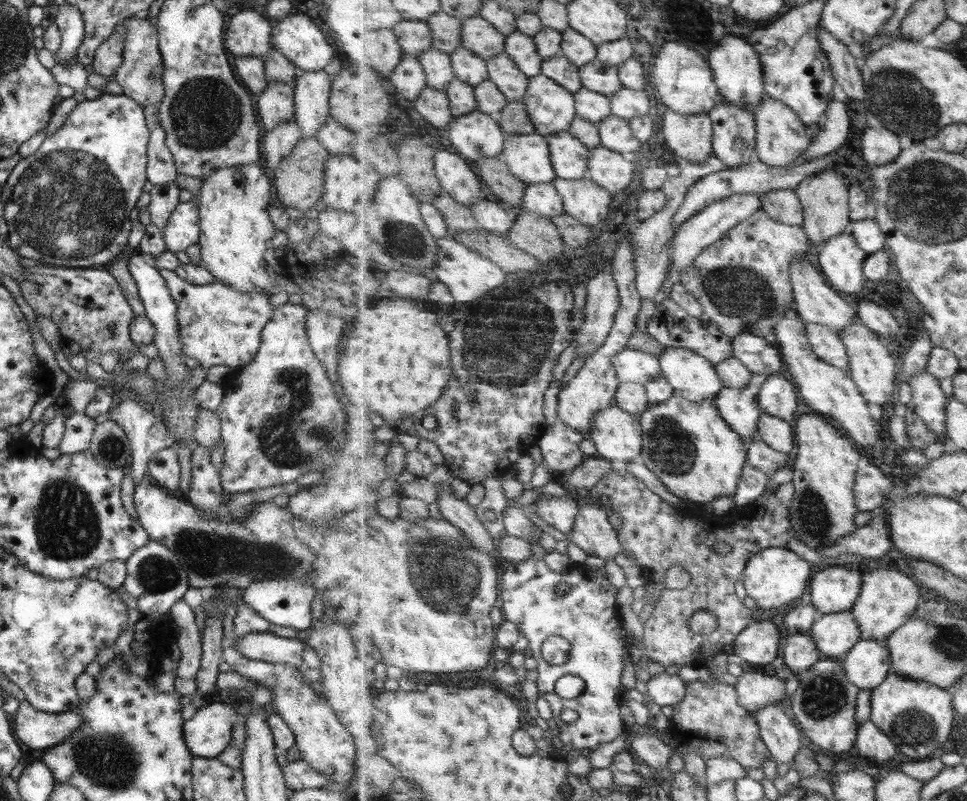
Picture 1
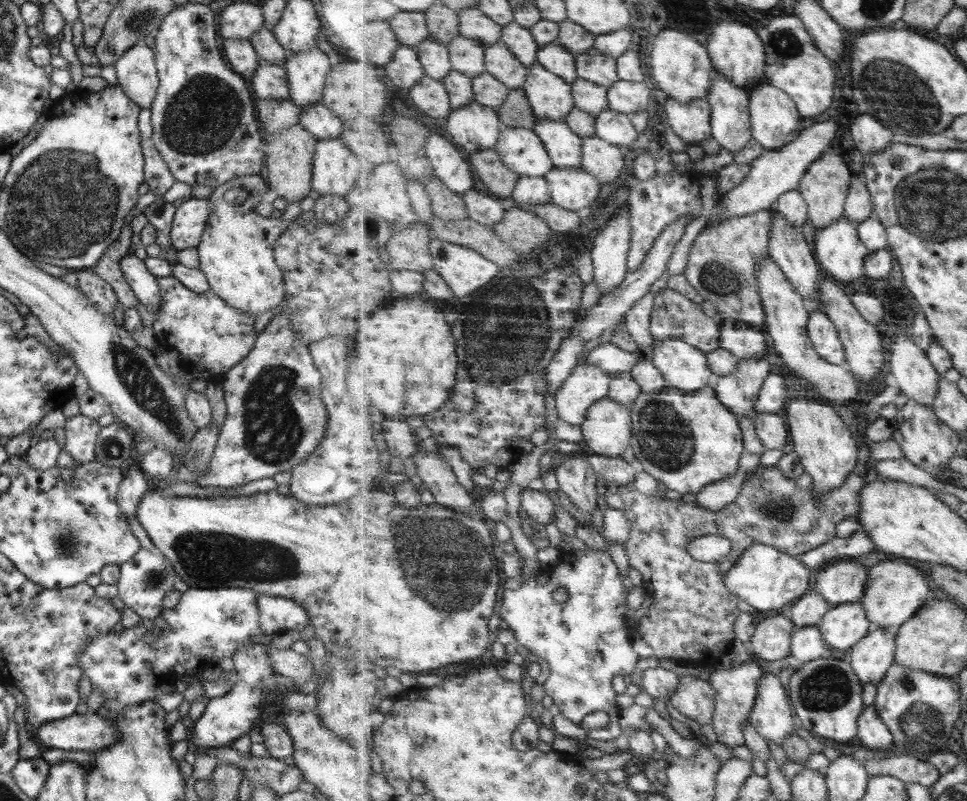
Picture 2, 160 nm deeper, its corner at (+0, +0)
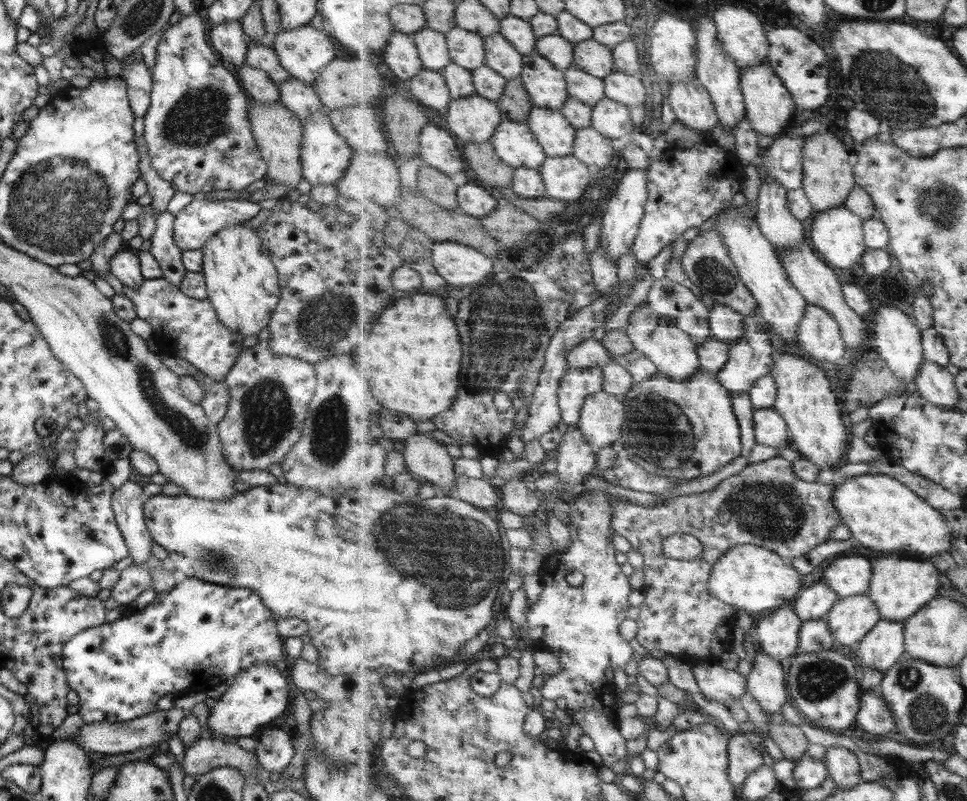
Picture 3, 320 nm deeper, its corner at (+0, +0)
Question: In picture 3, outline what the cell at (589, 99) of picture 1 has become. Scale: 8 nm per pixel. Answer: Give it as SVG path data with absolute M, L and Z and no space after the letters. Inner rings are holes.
M574 62L564 75L568 81L568 93L571 97L595 108L594 106L606 96L604 78L581 70Z

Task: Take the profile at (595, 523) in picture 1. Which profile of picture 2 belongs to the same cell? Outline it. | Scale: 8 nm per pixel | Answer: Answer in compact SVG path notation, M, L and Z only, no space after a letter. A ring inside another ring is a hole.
M570 455L556 469L559 489L569 495L572 503L585 512L593 514L599 510L599 492L597 492L597 474L591 468L588 456Z

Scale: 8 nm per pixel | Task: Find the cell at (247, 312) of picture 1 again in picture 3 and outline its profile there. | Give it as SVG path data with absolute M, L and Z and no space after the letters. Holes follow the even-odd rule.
M163 277L156 279L143 279L136 289L123 285L121 292L134 306L137 318L145 320L152 328L153 340L156 346L169 350L167 353L175 354L187 360L191 366L198 370L198 377L211 378L216 383L222 382L226 372L232 367L237 355L241 352L242 336L227 330L215 316L211 303L185 296L177 286L168 283Z

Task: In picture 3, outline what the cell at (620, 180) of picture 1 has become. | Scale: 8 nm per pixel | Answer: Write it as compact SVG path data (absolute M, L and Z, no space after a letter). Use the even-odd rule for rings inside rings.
M593 127L576 129L576 142L572 154L585 164L593 164L603 169L609 166L613 156L611 139Z

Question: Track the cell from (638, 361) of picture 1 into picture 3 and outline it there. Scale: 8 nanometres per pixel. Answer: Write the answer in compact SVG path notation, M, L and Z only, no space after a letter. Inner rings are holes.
M589 337L575 345L567 354L570 368L601 367L615 361L615 357L607 350L600 340Z

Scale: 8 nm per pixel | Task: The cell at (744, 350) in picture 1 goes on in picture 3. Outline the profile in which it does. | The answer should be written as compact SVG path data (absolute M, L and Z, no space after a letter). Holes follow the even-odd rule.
M715 302L710 310L712 336L731 346L744 335L744 316L733 308Z

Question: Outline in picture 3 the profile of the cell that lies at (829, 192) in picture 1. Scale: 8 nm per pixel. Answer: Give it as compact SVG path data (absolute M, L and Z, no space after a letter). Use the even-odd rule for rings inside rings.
M833 132L814 133L806 136L803 147L803 188L817 212L843 207L856 185L854 169L849 164L847 146Z

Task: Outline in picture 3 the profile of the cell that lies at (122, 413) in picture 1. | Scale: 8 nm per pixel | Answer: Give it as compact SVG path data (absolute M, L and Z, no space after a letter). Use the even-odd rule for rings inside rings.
M124 483L111 494L111 509L115 525L121 533L133 564L142 564L151 554L152 540L143 519L143 488Z

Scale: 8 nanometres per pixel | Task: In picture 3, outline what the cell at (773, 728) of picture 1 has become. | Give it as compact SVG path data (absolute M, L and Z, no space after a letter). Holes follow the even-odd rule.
M763 650L756 652L748 674L748 691L757 700L765 714L781 712L787 703L787 664L769 656Z

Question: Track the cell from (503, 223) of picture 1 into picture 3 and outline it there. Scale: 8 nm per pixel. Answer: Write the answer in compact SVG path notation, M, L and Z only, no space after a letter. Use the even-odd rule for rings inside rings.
M471 182L458 187L458 201L461 211L479 218L486 217L499 206L489 187Z

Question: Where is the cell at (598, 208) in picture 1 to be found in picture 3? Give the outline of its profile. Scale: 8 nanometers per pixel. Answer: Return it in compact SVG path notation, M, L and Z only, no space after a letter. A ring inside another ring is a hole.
M575 155L548 157L539 168L544 177L547 197L563 202L575 202L589 188L589 168Z

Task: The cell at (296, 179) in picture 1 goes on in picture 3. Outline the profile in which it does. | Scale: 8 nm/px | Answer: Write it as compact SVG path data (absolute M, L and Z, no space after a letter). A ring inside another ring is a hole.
M248 97L247 119L261 158L268 164L265 177L268 183L287 185L290 190L295 189L295 185L302 179L299 164L301 122L293 112L289 112L280 103L277 104L278 102L259 103Z

